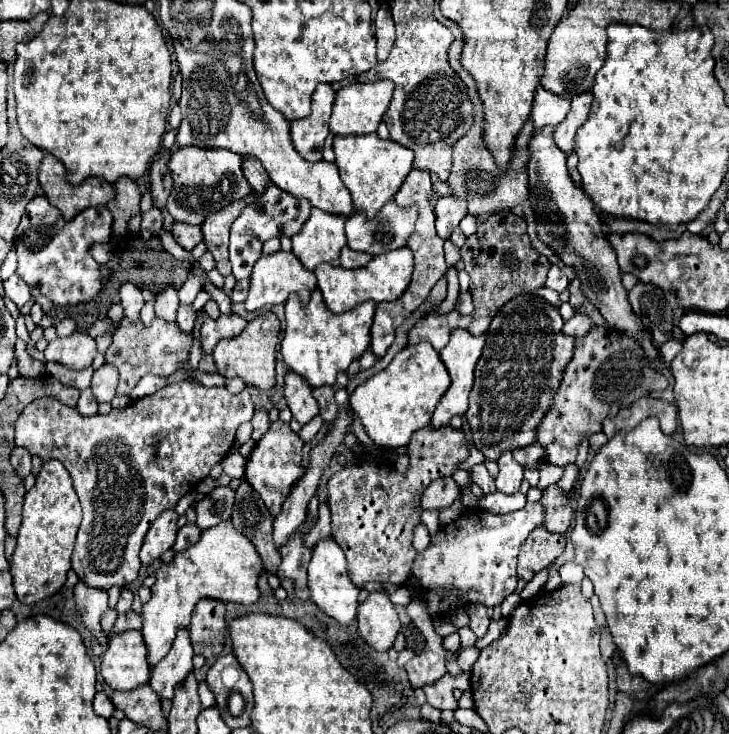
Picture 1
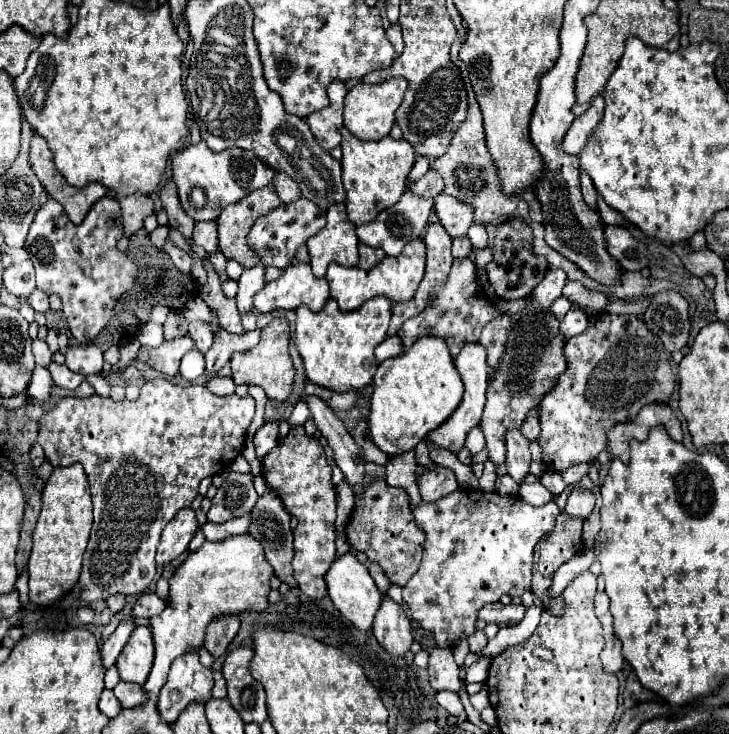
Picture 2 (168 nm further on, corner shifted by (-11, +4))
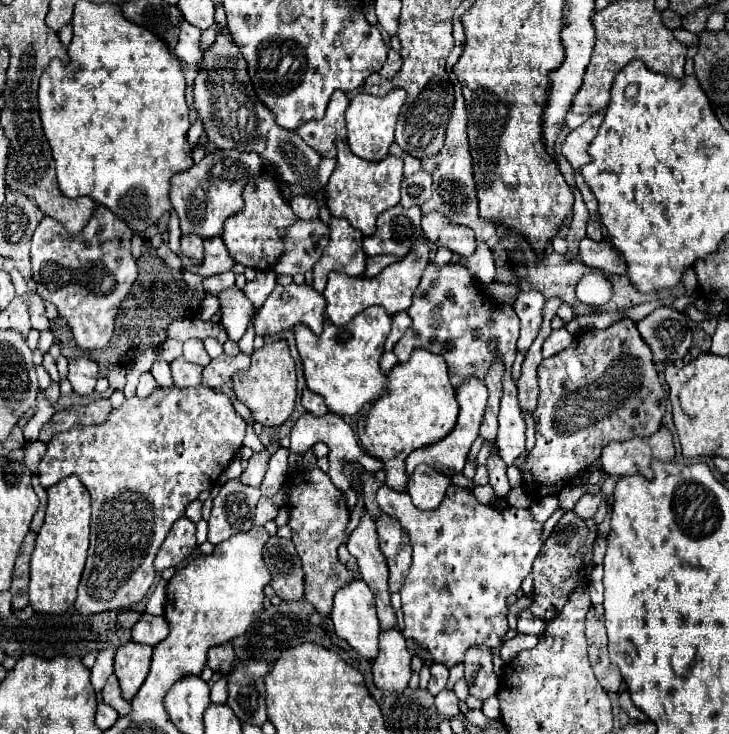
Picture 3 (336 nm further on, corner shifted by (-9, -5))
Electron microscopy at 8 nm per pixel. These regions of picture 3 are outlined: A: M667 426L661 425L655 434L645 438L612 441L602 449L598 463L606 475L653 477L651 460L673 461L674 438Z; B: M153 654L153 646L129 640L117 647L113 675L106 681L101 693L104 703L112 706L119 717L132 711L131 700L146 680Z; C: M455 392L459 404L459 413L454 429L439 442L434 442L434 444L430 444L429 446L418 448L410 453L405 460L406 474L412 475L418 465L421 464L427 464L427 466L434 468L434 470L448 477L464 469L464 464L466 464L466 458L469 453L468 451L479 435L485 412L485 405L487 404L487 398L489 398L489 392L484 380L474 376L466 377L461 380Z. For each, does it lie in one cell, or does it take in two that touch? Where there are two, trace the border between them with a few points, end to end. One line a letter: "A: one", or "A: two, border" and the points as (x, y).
A: one
B: two, border (113, 675), (117, 680), (121, 694), (130, 701)
C: one

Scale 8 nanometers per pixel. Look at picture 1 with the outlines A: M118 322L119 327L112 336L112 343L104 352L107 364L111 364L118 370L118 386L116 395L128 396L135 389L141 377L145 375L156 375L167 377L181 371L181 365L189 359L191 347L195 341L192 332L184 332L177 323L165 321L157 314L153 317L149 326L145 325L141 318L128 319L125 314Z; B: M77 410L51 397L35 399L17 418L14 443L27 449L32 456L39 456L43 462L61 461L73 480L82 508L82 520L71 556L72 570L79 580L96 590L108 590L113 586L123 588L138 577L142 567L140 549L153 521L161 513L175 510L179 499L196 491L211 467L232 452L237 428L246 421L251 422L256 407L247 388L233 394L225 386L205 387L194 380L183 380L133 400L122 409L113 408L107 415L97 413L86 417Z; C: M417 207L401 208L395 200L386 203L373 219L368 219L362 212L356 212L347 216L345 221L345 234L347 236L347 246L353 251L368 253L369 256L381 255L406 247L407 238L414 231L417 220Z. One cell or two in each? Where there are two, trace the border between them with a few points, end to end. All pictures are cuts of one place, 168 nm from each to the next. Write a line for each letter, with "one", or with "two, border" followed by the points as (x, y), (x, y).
A: one
B: one
C: one

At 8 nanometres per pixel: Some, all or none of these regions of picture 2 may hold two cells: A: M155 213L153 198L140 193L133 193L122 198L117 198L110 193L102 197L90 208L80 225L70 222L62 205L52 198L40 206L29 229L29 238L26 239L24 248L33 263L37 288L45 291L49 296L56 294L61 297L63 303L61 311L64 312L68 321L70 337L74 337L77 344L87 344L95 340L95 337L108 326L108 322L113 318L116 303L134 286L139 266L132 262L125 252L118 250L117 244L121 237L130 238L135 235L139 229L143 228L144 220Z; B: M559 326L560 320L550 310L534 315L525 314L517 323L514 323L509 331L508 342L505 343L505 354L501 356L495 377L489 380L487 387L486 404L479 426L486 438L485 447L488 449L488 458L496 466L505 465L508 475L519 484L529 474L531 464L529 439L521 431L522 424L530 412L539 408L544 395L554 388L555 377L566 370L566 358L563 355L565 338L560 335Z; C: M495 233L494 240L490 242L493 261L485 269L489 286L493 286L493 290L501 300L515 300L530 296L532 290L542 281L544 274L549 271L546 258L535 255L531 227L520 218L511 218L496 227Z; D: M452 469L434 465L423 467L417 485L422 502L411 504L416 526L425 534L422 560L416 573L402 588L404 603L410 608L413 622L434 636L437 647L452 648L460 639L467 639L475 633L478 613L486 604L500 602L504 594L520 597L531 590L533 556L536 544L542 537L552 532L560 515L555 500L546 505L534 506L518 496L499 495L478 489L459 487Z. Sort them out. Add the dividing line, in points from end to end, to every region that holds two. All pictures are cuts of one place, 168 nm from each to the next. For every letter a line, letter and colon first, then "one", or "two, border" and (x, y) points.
A: two, border (118, 198), (121, 217), (124, 235)
B: two, border (520, 429), (512, 427), (505, 433), (505, 464)
C: one
D: two, border (458, 485), (445, 496), (433, 501), (422, 502)

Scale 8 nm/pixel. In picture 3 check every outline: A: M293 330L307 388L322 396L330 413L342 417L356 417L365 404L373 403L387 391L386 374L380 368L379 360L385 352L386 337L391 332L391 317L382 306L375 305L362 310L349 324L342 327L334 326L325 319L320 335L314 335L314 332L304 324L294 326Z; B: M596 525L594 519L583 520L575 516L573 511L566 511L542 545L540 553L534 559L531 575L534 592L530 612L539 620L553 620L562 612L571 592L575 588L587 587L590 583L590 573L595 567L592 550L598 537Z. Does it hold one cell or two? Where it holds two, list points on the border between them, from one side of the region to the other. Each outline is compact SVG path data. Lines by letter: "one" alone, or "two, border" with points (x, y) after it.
A: one
B: one

